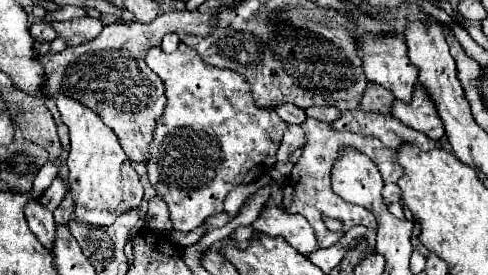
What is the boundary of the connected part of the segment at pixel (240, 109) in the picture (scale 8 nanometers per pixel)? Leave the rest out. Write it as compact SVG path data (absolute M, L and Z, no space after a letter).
M179 43L177 51L165 53L161 47L151 47L145 55L145 63L159 75L165 85L165 111L157 119L153 131L153 143L149 145L147 175L157 195L169 207L169 219L173 229L189 233L199 227L205 217L223 211L225 195L241 183L253 183L267 175L275 165L275 153L289 127L273 109L259 107L253 99L251 85L243 75L231 69L219 69L205 63L199 53L185 43Z

